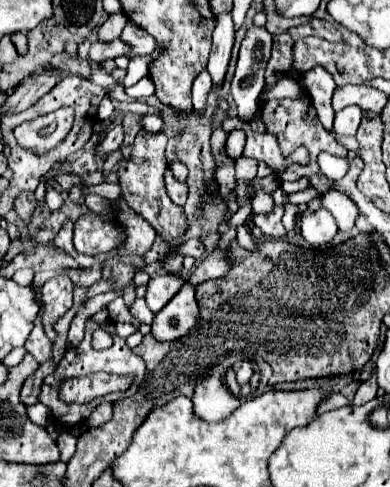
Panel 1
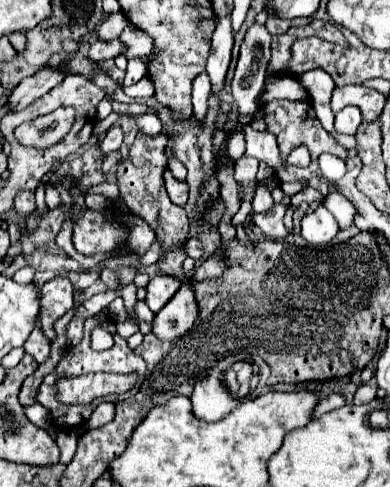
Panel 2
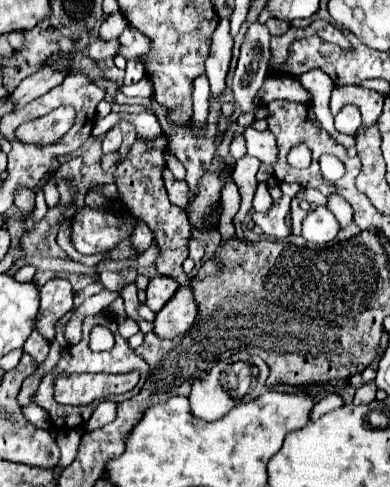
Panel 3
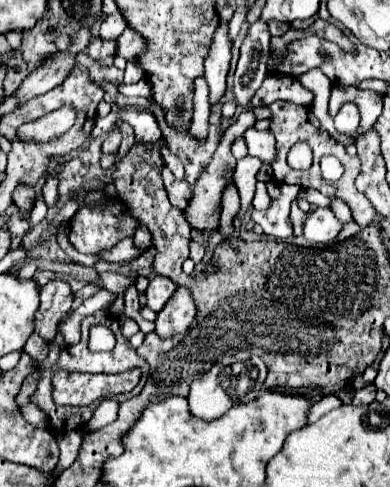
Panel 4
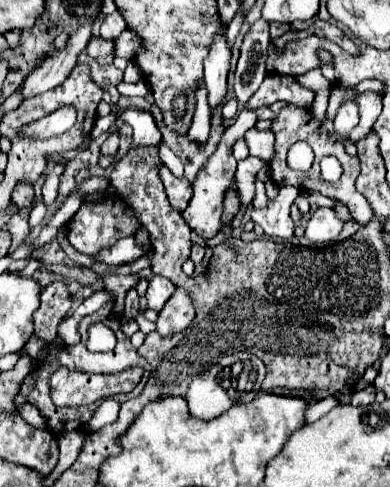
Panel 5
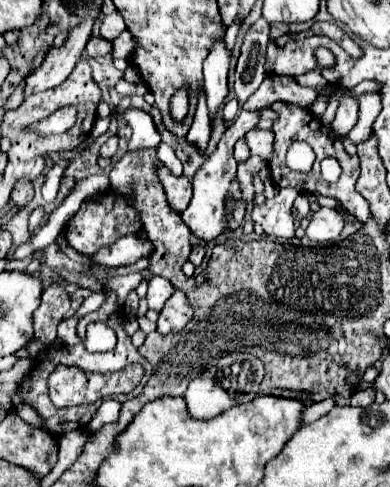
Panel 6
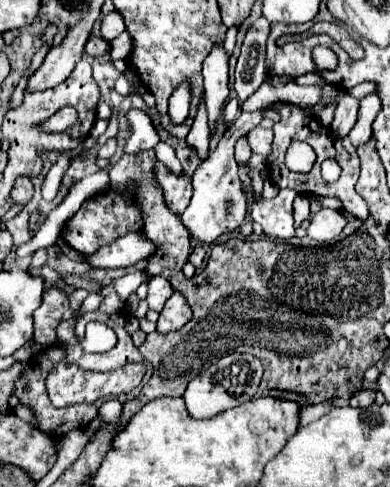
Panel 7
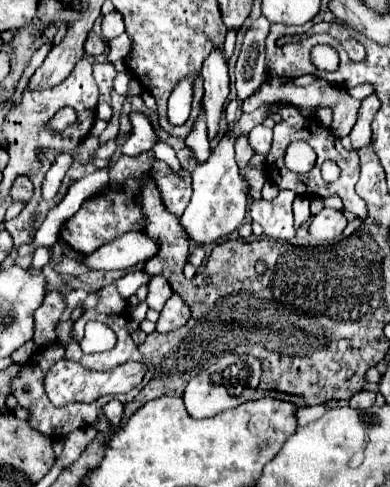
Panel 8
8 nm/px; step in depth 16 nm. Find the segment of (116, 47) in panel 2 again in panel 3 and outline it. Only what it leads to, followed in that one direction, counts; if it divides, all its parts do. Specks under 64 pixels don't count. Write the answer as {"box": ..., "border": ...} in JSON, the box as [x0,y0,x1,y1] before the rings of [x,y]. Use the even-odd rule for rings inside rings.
{"box":[88,38,120,62],"border":[[[94,38],[90,42],[90,48],[88,48],[88,56],[94,60],[94,62],[100,62],[100,60],[106,60],[106,58],[114,58],[120,54],[120,42],[118,40],[112,40],[112,42],[104,42],[104,40],[98,40]]]}

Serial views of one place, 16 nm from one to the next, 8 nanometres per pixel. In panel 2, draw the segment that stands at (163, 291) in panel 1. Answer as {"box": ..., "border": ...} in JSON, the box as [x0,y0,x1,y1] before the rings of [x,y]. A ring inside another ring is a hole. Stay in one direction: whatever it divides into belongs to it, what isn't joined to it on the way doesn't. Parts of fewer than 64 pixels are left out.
{"box":[146,276,182,314],"border":[[[156,276],[148,282],[146,286],[146,304],[148,308],[156,314],[160,308],[164,308],[168,304],[168,300],[180,290],[182,282],[176,280],[174,276]]]}

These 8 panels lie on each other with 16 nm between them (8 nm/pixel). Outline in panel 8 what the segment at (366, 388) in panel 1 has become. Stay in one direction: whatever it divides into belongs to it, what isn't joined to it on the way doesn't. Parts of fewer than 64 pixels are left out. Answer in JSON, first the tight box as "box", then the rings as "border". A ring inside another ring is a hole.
{"box":[350,390,374,408],"border":[[[362,390],[350,398],[352,408],[368,408],[372,404],[374,404],[374,392],[370,392],[370,390]]]}

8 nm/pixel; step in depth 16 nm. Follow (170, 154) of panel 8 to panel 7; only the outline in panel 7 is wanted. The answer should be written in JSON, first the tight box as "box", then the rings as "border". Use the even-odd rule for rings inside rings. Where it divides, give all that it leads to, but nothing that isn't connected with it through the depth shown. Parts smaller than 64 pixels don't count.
{"box":[154,142,182,174],"border":[[[160,142],[154,150],[156,150],[156,154],[158,154],[158,160],[162,160],[174,174],[182,174],[182,164],[180,164],[180,160],[176,158],[174,150],[172,150],[166,142]]]}

